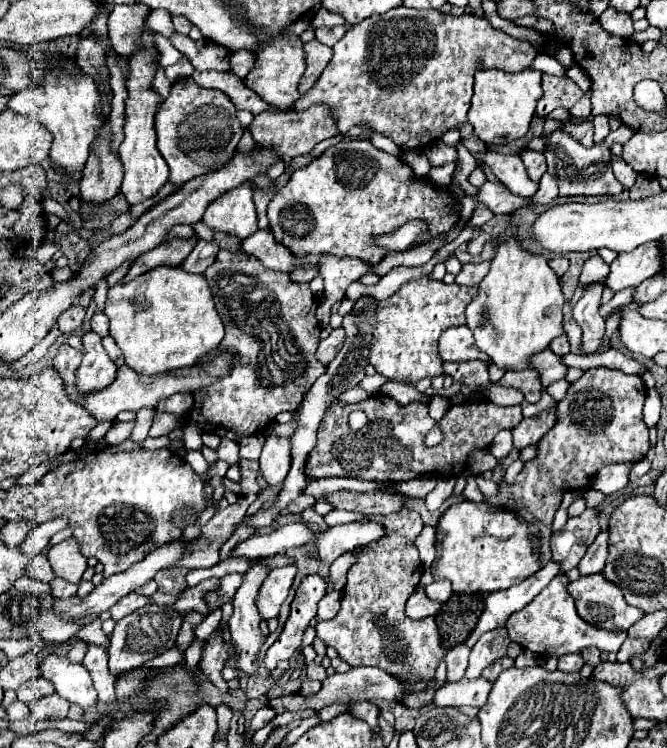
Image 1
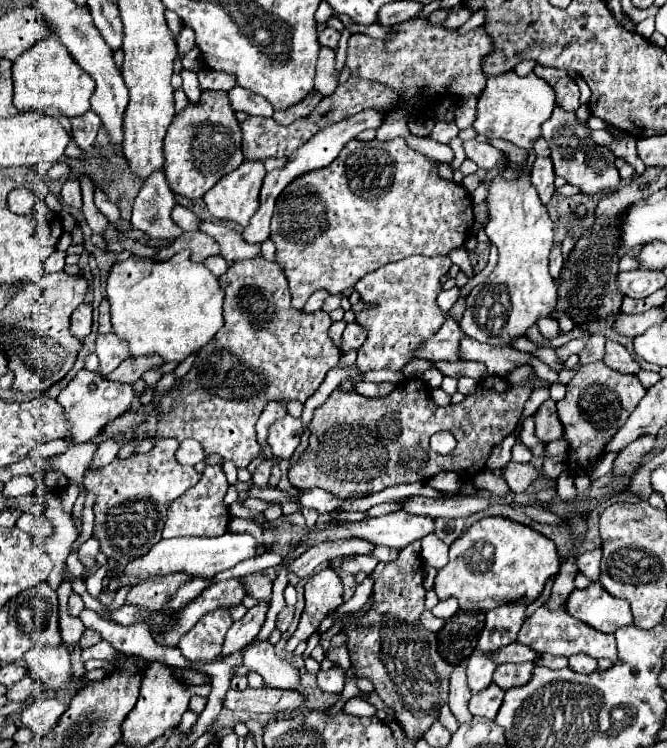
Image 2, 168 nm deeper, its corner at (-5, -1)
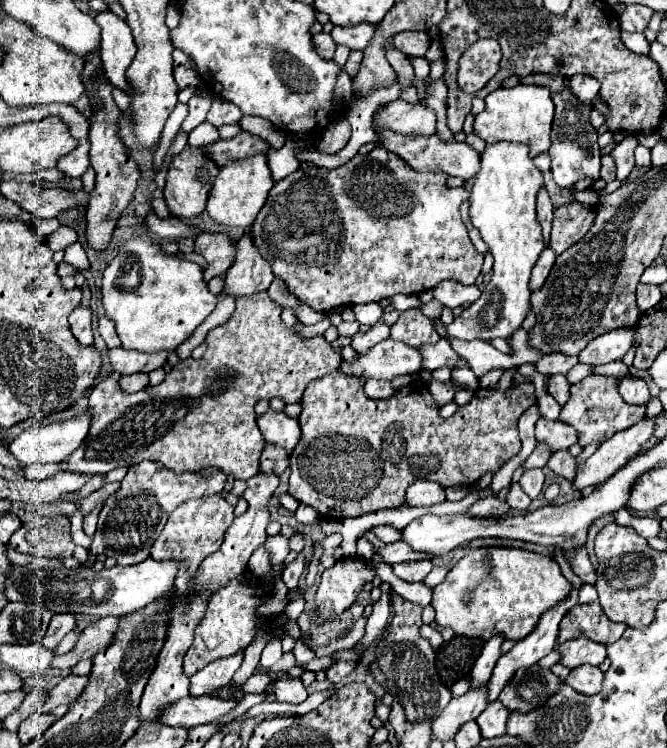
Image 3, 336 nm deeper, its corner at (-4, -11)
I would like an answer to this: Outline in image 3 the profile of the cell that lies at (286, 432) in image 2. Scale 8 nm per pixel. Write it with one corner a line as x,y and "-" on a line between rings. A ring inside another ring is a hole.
270,408
258,416
256,422
268,444
282,444
288,452
292,452
300,440
298,420
290,418
286,412
276,412

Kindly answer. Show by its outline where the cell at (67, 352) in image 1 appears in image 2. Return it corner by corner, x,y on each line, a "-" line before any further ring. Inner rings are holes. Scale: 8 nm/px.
79,370
75,374
75,378
67,384
67,388
61,390
61,394
57,396
57,400
63,404
65,408
65,416
67,420
73,424
71,432
67,434
69,440
73,442
85,442
85,440
93,440
97,438
97,434
101,434
101,430
113,422
113,418
119,418
121,414
125,414
131,406
133,400
139,400
143,394
137,394
133,390
133,384
125,384
125,382
113,382
107,378
101,378
95,372
89,370

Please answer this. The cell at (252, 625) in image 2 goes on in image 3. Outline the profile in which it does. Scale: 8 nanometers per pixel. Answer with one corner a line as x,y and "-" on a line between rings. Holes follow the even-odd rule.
242,654
220,658
190,678
190,696
208,696
220,688
220,684
232,682
234,672
242,664

